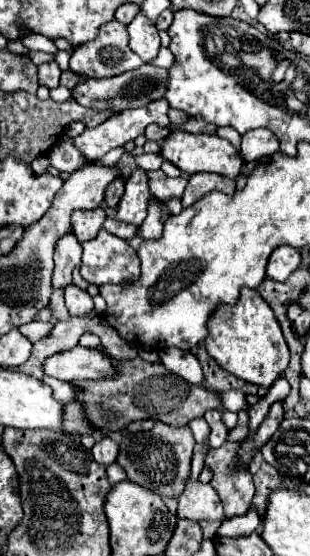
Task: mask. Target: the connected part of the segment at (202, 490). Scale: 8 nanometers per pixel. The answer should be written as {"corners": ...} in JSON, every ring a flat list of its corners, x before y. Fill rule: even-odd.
{"corners":[[186,482,186,490,178,498,178,518,186,520,224,520,222,502,210,484]]}

